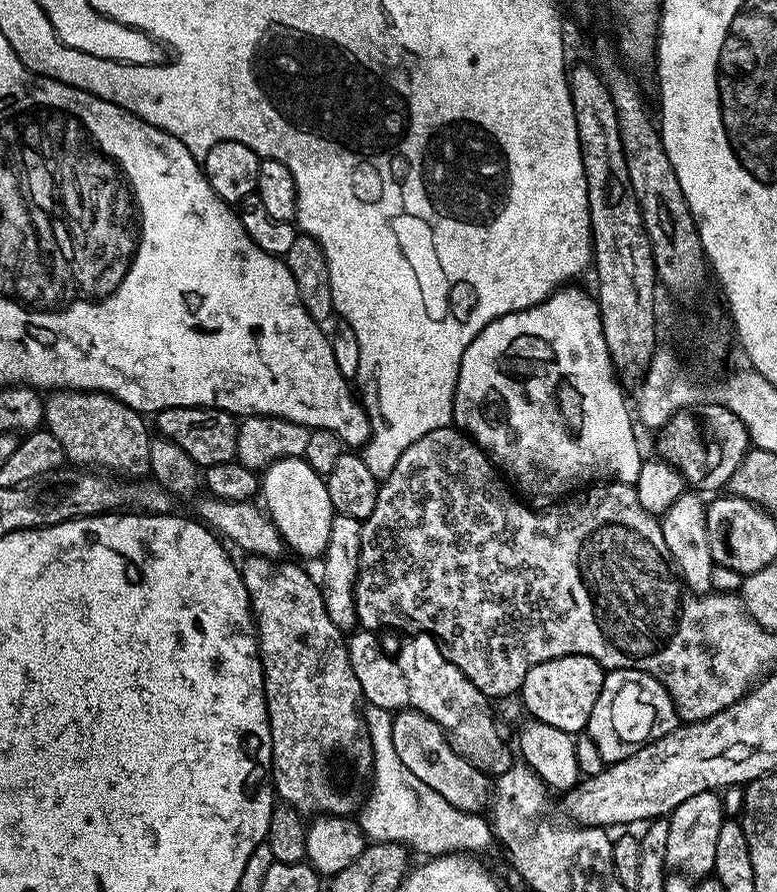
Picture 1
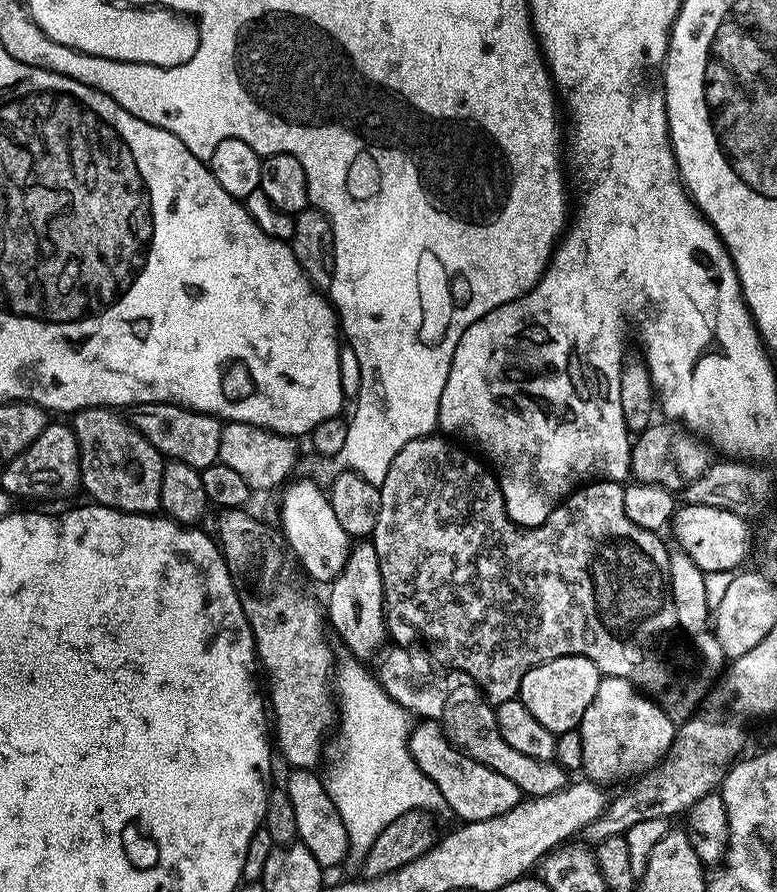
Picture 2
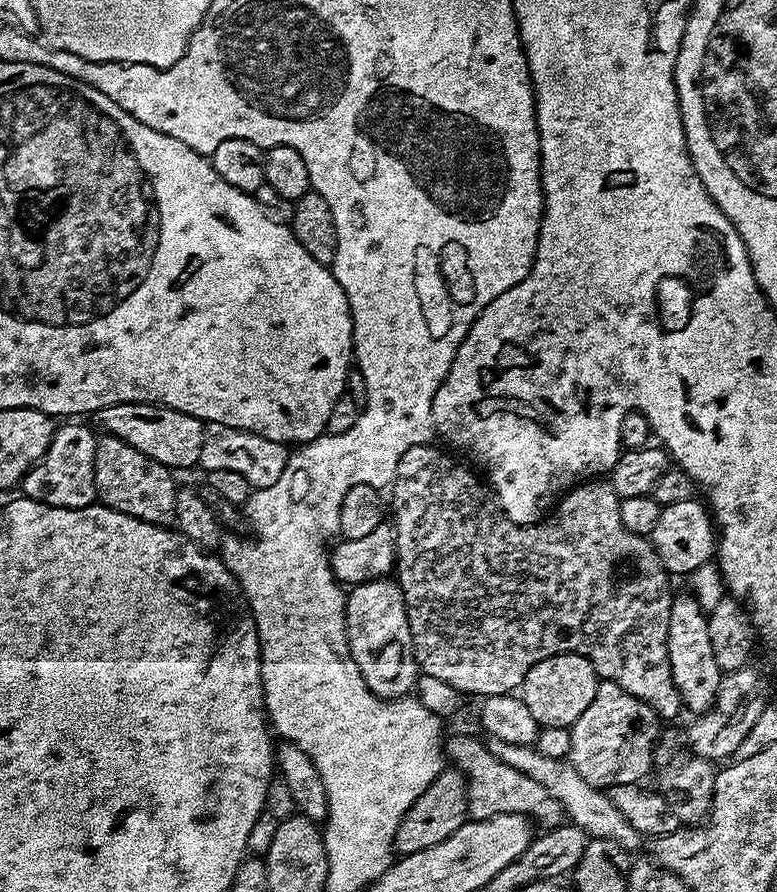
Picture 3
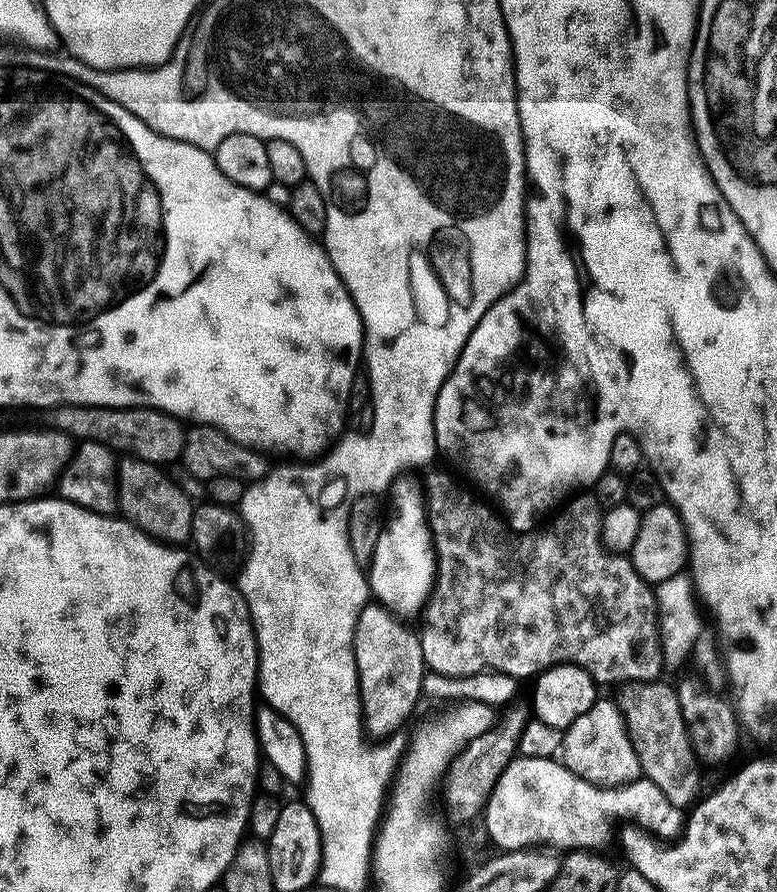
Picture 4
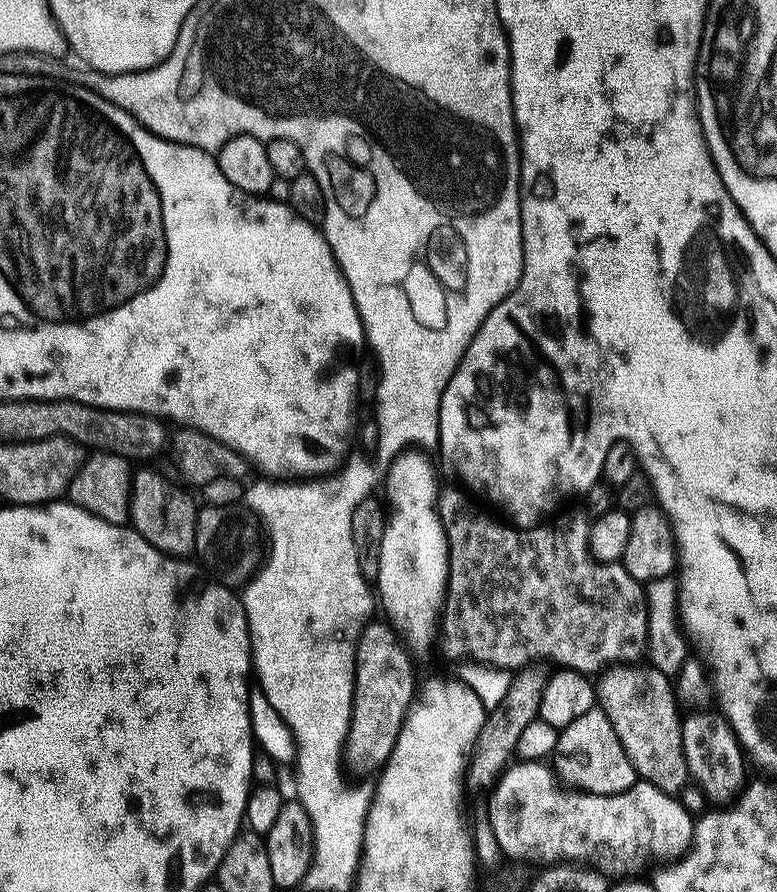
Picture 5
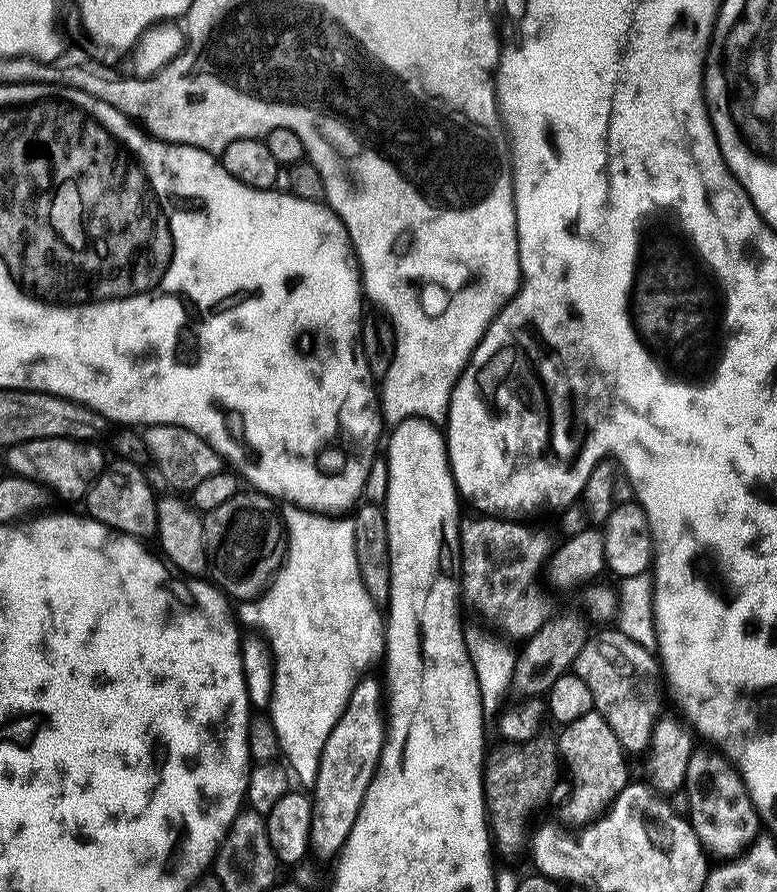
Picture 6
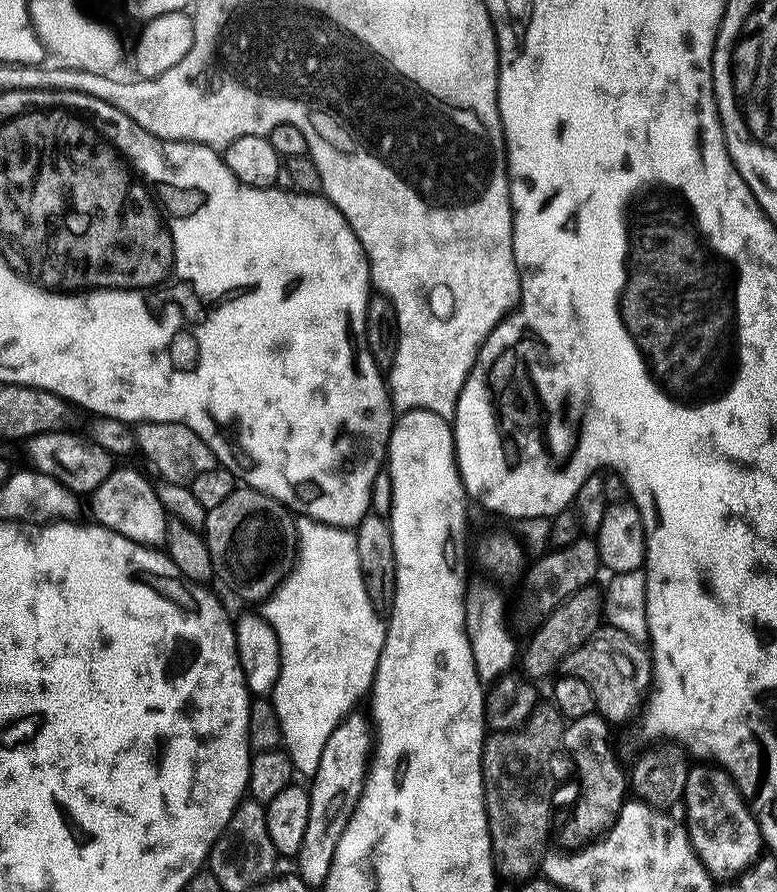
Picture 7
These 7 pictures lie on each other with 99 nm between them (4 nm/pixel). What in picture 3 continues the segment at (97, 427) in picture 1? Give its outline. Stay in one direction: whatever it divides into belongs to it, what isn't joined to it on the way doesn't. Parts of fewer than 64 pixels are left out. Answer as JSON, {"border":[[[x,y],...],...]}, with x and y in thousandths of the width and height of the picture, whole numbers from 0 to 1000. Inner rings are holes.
{"border":[[[134,487],[125,492],[124,512],[124,554],[127,564],[135,570],[145,570],[163,578],[178,581],[183,585],[215,592],[227,587],[227,553],[229,544],[223,526],[188,513],[183,504],[172,504],[157,491]]]}

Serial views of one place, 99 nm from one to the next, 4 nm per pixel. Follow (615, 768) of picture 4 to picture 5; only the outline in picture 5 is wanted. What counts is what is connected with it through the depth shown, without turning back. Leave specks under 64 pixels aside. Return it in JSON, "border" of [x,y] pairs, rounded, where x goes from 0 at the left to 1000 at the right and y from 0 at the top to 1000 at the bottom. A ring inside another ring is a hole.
{"border":[[[770,791],[754,796],[749,805],[739,805],[734,814],[719,817],[714,850],[713,865],[722,880],[759,892],[801,890],[821,874],[811,850],[806,850],[806,841],[801,841],[801,832],[795,832],[795,823],[790,823],[785,805]]]}

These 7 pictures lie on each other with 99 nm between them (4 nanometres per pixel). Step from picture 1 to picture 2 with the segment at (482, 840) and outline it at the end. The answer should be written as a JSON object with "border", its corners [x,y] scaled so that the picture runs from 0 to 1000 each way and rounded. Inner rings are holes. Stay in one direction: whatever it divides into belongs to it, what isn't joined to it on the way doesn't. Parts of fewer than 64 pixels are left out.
{"border":[[[452,733],[434,739],[430,744],[430,779],[435,786],[435,822],[438,826],[432,835],[426,835],[427,853],[422,857],[422,870],[420,869],[420,882],[425,895],[432,905],[432,914],[440,917],[445,926],[445,960],[450,965],[467,965],[472,955],[481,946],[492,930],[507,922],[517,913],[537,908],[550,908],[561,913],[565,906],[573,905],[569,890],[543,863],[533,854],[533,850],[525,840],[525,824],[533,815],[533,807],[528,799],[489,768],[488,761],[472,753],[470,746]]]}

